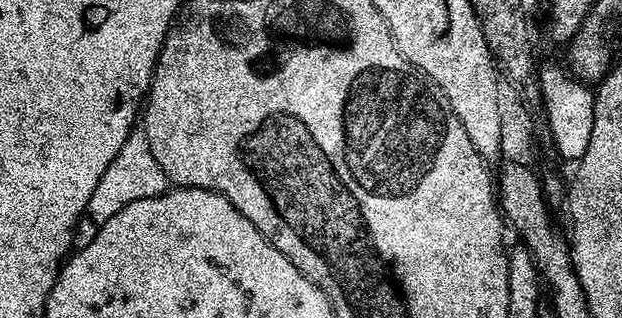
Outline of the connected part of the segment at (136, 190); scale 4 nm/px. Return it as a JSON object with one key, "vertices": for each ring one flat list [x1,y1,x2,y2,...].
{"vertices":[[138,128,128,136,128,140,124,140,124,148,116,152,112,164,104,168,104,176,100,176,100,184,92,188,92,196,86,205,86,214,91,223,101,224,112,220,112,216,116,216,120,208,128,208,128,204,133,204,136,200,165,194,167,189,166,173,162,171,160,164,156,164,148,148,145,130]]}

